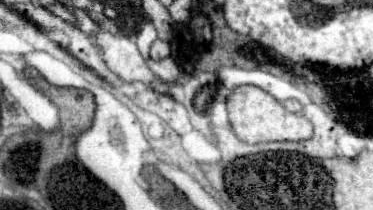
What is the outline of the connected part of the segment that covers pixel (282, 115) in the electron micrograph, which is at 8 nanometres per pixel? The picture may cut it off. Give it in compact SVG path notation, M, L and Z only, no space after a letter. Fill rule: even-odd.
M254 85L236 87L228 99L228 119L240 141L246 143L268 143L268 141L302 141L312 137L312 123L298 113L290 113L280 101L276 101L270 93Z

